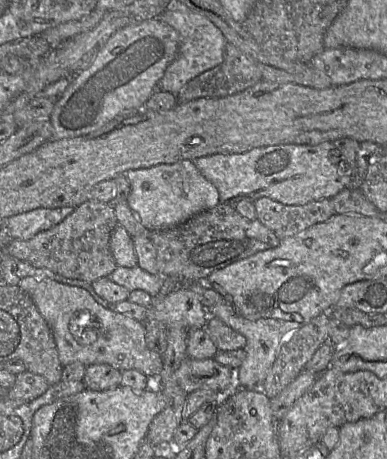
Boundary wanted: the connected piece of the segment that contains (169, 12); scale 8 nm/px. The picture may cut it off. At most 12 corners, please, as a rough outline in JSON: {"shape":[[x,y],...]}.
{"shape":[[180,2],[158,18],[179,33],[157,90],[177,96],[223,62],[227,40]]}

